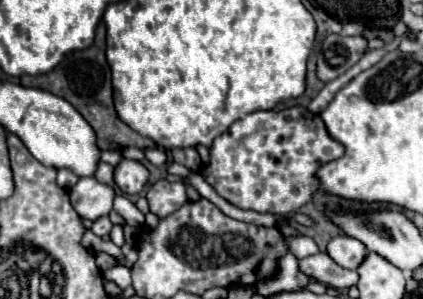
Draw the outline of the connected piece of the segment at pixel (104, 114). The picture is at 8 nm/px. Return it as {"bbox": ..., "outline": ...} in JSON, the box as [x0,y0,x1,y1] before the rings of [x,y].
{"bbox":[20,24,156,150],"outline":[[[100,24],[94,44],[86,50],[80,52],[70,52],[52,72],[40,74],[40,76],[22,76],[20,84],[26,88],[40,88],[46,92],[52,92],[60,98],[66,98],[84,118],[90,122],[90,126],[96,132],[98,138],[98,148],[100,150],[122,150],[126,146],[136,146],[140,150],[154,148],[156,144],[150,138],[140,136],[134,132],[130,126],[126,126],[116,110],[114,110],[114,100],[112,100],[112,78],[110,78],[110,66],[106,62],[106,30]]]}

